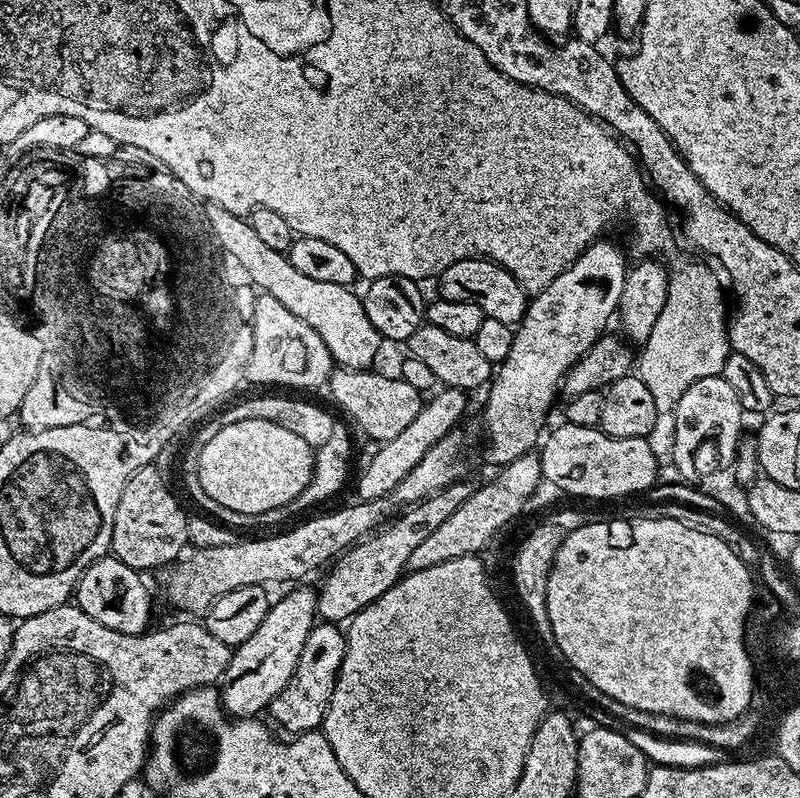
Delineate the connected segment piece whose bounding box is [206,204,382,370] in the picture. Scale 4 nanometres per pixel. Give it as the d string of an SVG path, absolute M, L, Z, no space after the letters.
M208 204L206 208L208 225L219 247L225 253L229 252L240 263L240 268L260 287L259 291L270 298L278 298L290 314L302 318L310 330L314 330L330 350L333 361L341 368L371 369L380 352L382 337L378 330L366 318L364 302L359 295L352 293L353 289L347 284L334 282L318 282L302 274L294 266L290 266L285 253L265 246L254 234L251 219L230 214L230 210L222 210L222 206Z

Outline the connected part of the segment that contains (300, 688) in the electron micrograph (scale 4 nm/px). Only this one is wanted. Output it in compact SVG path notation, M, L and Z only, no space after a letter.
M327 622L313 624L310 638L306 638L306 646L302 646L302 658L298 658L298 666L290 682L282 694L272 699L270 713L273 725L281 724L286 731L292 732L288 734L315 732L323 725L347 645L348 637L337 625Z

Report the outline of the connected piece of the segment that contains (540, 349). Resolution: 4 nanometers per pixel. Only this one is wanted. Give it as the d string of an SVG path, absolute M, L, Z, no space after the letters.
M601 238L595 244L587 245L584 251L577 255L575 262L566 270L562 270L562 274L558 274L558 278L554 278L554 282L550 282L550 286L546 286L546 290L535 293L529 299L528 309L525 310L520 323L515 325L514 328L514 346L510 346L510 354L506 354L506 358L495 369L494 375L486 388L488 401L484 404L484 432L488 435L488 460L490 463L496 464L495 466L509 464L510 462L514 462L514 458L524 456L537 447L538 441L545 431L544 419L547 418L548 411L551 410L552 403L556 400L556 395L561 395L562 385L565 383L565 376L600 341L601 336L609 331L608 323L611 320L613 323L614 317L616 316L616 307L622 298L622 286L624 285L624 279L628 276L628 269L629 265L627 263L624 264L623 254L608 241L608 238Z

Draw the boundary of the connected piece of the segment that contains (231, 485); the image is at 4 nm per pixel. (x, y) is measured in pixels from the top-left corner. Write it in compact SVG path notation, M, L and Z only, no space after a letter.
M247 420L234 422L234 426L225 426L210 438L210 442L199 445L201 458L198 462L198 477L206 494L228 511L239 514L262 514L275 508L288 508L302 490L312 480L312 469L316 466L316 457L312 445L302 442L298 434L286 430L269 420Z

